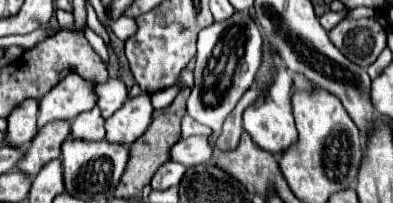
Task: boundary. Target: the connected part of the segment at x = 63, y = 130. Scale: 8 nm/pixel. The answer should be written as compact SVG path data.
M50 122L48 126L40 128L40 132L34 136L26 158L18 164L18 170L36 176L44 162L50 162L52 158L60 158L60 146L70 134L70 122Z

